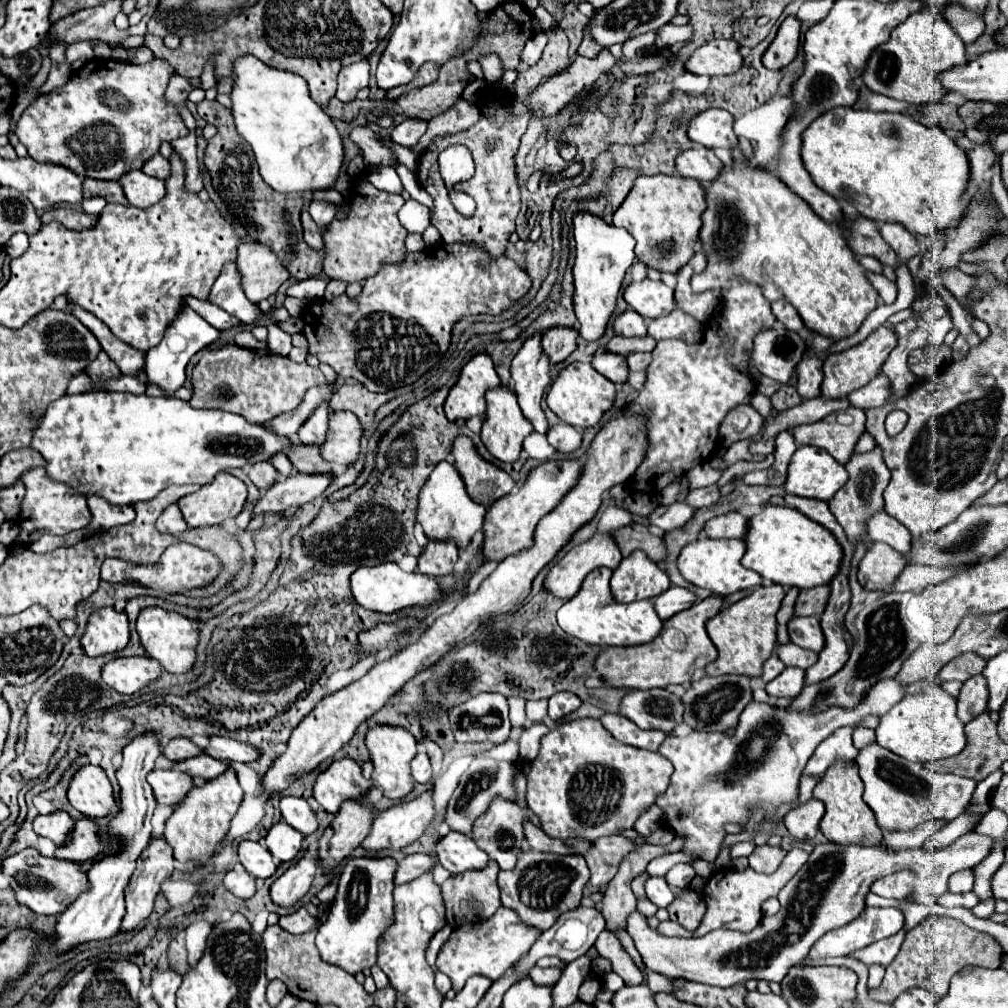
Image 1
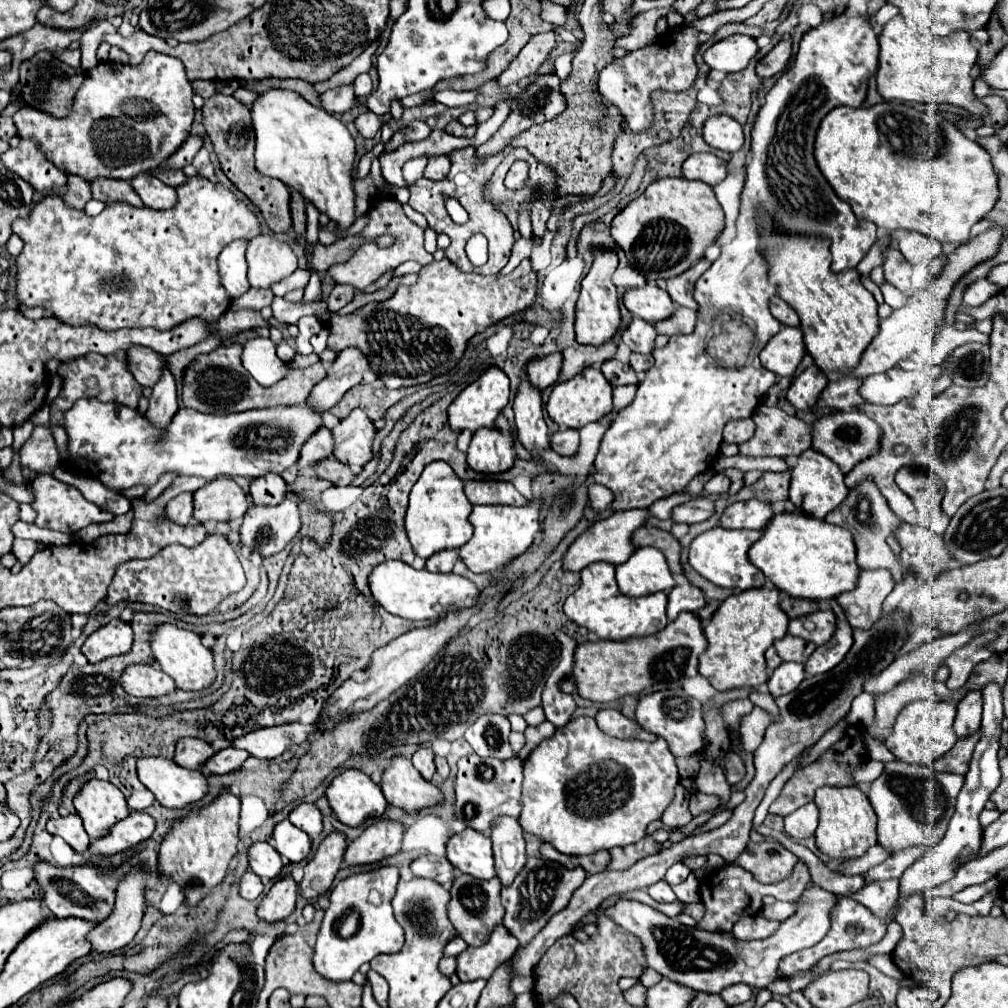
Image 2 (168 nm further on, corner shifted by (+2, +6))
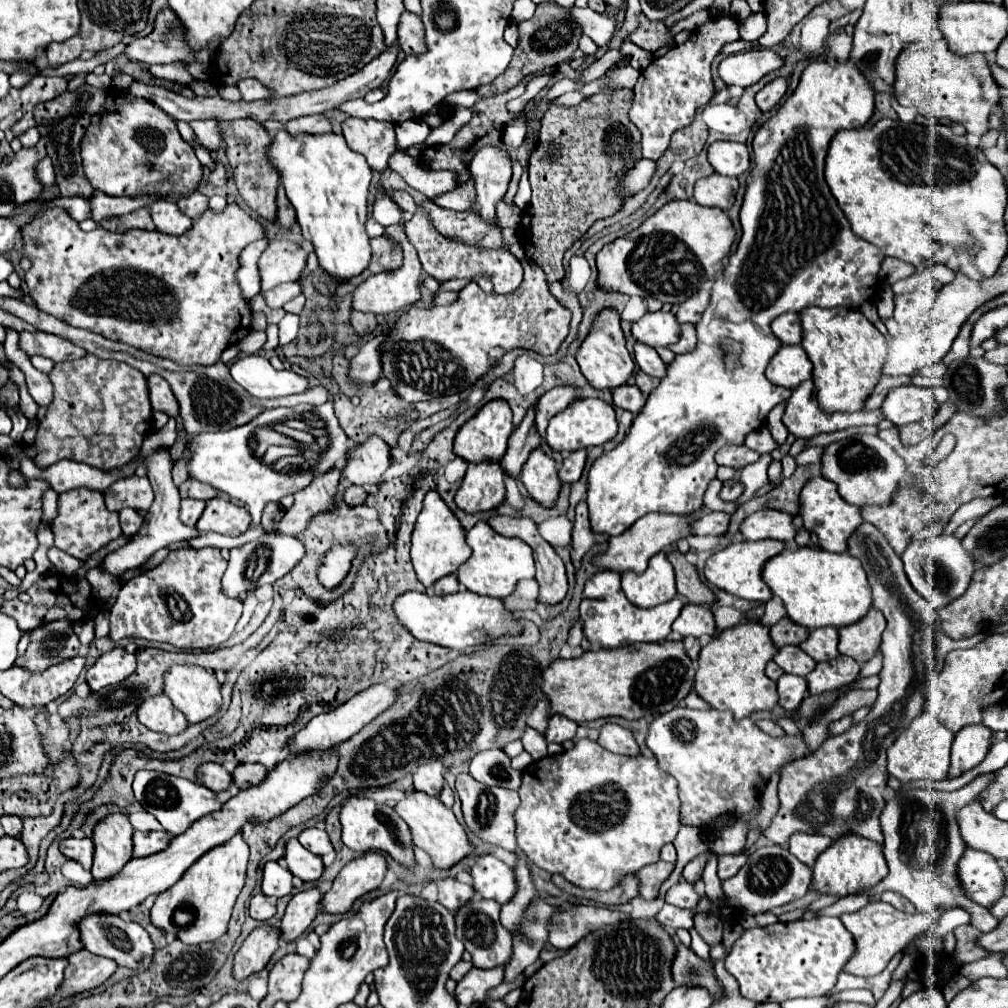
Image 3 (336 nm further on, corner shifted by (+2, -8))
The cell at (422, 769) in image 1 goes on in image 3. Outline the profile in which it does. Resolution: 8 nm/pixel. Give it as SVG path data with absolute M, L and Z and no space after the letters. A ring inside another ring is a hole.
M439 761L421 765L413 773L413 787L419 791L425 791L427 795L439 795L443 787L443 765Z

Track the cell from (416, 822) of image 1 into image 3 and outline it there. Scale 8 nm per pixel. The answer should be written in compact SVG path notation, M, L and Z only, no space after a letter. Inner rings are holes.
M369 851L349 861L335 877L333 887L323 895L323 909L329 913L349 911L357 897L381 885L385 873L387 861L379 851Z

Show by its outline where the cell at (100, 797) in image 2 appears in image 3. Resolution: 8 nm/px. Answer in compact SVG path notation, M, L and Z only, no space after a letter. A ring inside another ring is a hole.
M109 813L93 829L93 879L115 875L131 859L133 827L125 813Z

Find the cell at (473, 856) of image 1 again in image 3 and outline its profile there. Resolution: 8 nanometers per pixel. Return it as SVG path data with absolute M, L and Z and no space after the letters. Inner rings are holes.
M481 855L469 871L473 879L473 889L483 899L495 899L497 903L507 903L515 891L515 879L511 867L493 855Z

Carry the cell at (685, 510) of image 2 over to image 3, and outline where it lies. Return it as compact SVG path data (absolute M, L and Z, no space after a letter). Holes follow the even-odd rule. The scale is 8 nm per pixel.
M711 511L711 513L695 519L695 523L691 523L691 525L693 525L691 527L693 535L723 535L729 525L729 515Z

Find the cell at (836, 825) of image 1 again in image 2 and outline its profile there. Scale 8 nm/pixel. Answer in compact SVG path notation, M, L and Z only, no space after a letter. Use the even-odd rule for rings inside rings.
M821 787L815 795L815 805L821 811L819 827L815 831L817 849L837 861L861 857L877 843L877 815L859 787Z

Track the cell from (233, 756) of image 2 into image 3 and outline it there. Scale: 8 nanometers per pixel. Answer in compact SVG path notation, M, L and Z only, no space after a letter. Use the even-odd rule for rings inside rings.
M243 763L243 765L237 765L237 769L231 773L233 785L237 789L251 787L253 783L259 783L265 775L267 775L267 767L263 767L261 763Z

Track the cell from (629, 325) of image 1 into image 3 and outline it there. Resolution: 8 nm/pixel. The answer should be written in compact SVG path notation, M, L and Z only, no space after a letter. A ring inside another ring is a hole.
M635 343L635 363L643 373L649 373L653 377L663 377L667 369L657 351L653 347L647 347L645 343Z

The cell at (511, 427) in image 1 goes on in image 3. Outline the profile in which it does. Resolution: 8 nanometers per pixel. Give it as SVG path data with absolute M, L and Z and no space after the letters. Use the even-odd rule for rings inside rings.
M495 461L469 463L463 483L455 495L455 501L467 513L489 511L497 507L505 497L503 469Z

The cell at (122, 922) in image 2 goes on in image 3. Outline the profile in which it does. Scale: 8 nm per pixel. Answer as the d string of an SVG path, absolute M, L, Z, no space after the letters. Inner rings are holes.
M85 949L75 951L67 959L69 959L69 965L65 969L65 983L61 985L61 991L53 999L41 1003L39 1007L47 1005L47 1003L57 1003L59 999L65 999L73 993L91 991L91 989L99 987L101 983L105 983L117 969L117 963L113 963L113 959L93 955Z

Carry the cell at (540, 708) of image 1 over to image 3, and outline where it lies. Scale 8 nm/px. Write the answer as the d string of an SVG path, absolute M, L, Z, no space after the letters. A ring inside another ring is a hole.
M527 727L527 729L525 729L525 735L521 737L521 741L523 741L525 751L527 751L535 761L537 761L537 759L543 759L543 757L547 755L547 739L545 739L543 733Z

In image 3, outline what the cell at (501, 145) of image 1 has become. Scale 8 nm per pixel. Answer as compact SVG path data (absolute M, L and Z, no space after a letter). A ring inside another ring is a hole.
M417 205L415 215L405 223L405 231L407 231L409 241L419 251L419 259L423 263L425 273L433 275L437 281L449 281L449 279L469 279L471 281L473 277L487 275L495 287L495 293L509 293L509 291L517 289L517 285L523 279L523 267L509 249L505 249L505 247L487 249L487 247L461 243L459 239L449 239L435 229L427 211L421 205Z

